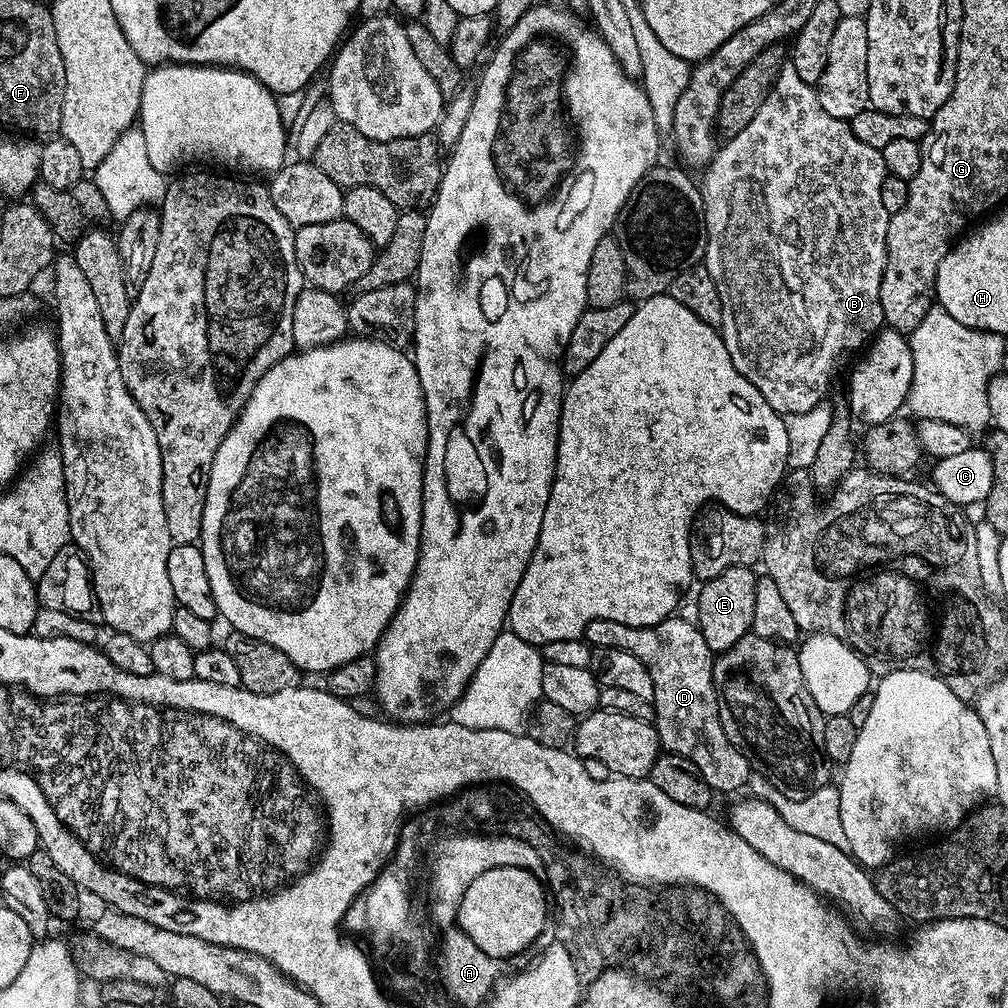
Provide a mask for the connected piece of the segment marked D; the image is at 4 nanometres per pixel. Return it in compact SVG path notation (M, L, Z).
M673 614L667 620L658 622L654 626L646 626L645 628L635 628L634 626L626 626L622 622L610 622L609 620L595 620L586 626L583 639L587 641L593 649L598 648L621 648L630 654L634 654L634 658L638 658L638 662L642 662L642 666L646 666L646 670L650 670L650 678L654 682L654 694L651 698L651 703L654 705L654 723L656 726L656 733L660 739L660 747L665 753L673 756L681 756L690 762L694 762L694 766L702 774L702 778L712 788L713 793L720 794L720 792L736 792L739 788L743 789L747 785L750 775L750 765L746 757L738 750L738 746L734 746L730 742L730 738L726 738L726 730L722 730L722 722L720 721L720 699L716 697L717 688L714 686L714 678L712 677L714 671L714 654L710 650L710 646L706 646L706 638L702 638L699 627L691 619L679 620L679 615Z

